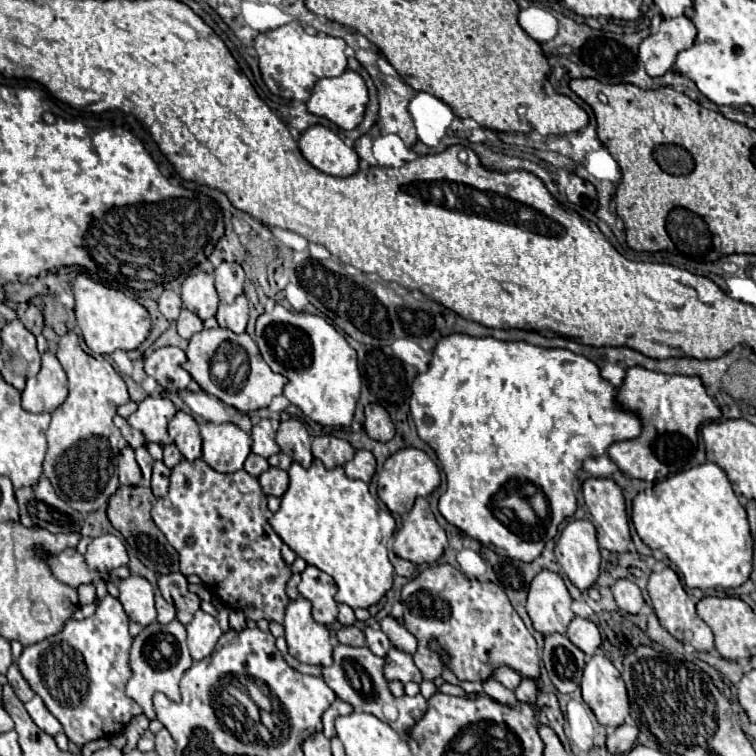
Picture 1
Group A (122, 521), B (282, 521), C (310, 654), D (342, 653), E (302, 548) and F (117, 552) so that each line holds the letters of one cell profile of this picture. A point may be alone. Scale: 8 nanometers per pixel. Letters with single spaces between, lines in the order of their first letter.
A
B E
C
D
F

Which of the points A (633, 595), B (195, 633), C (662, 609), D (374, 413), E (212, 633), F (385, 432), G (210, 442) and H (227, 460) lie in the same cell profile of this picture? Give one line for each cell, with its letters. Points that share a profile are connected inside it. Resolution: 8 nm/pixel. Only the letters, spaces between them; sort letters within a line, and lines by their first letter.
A
B E
C
D F
G H

